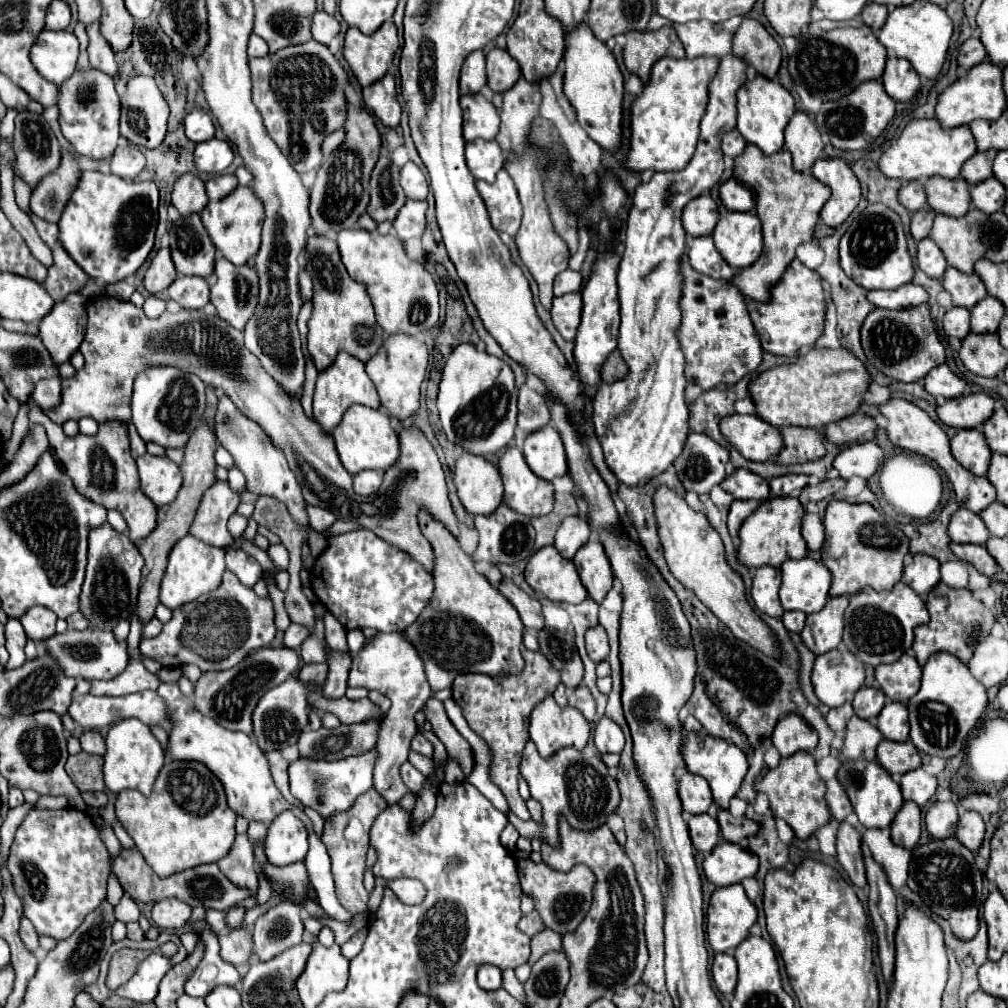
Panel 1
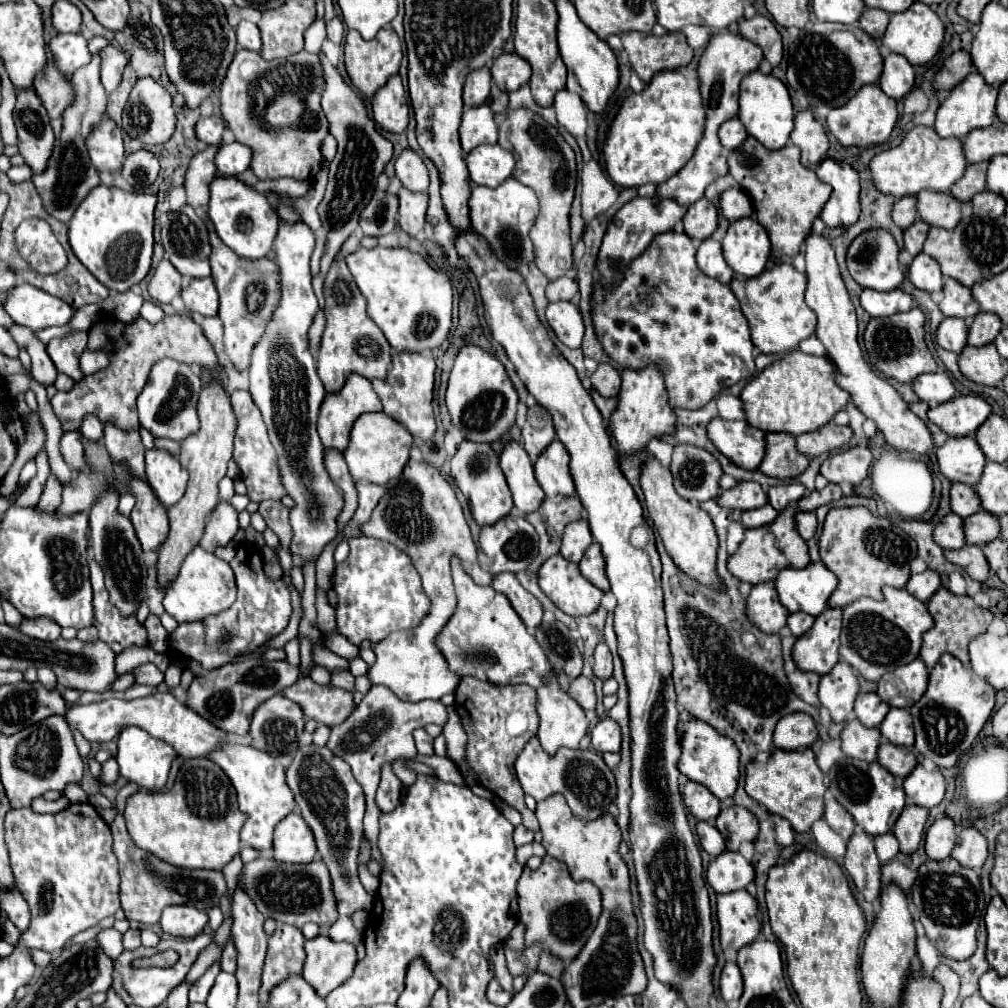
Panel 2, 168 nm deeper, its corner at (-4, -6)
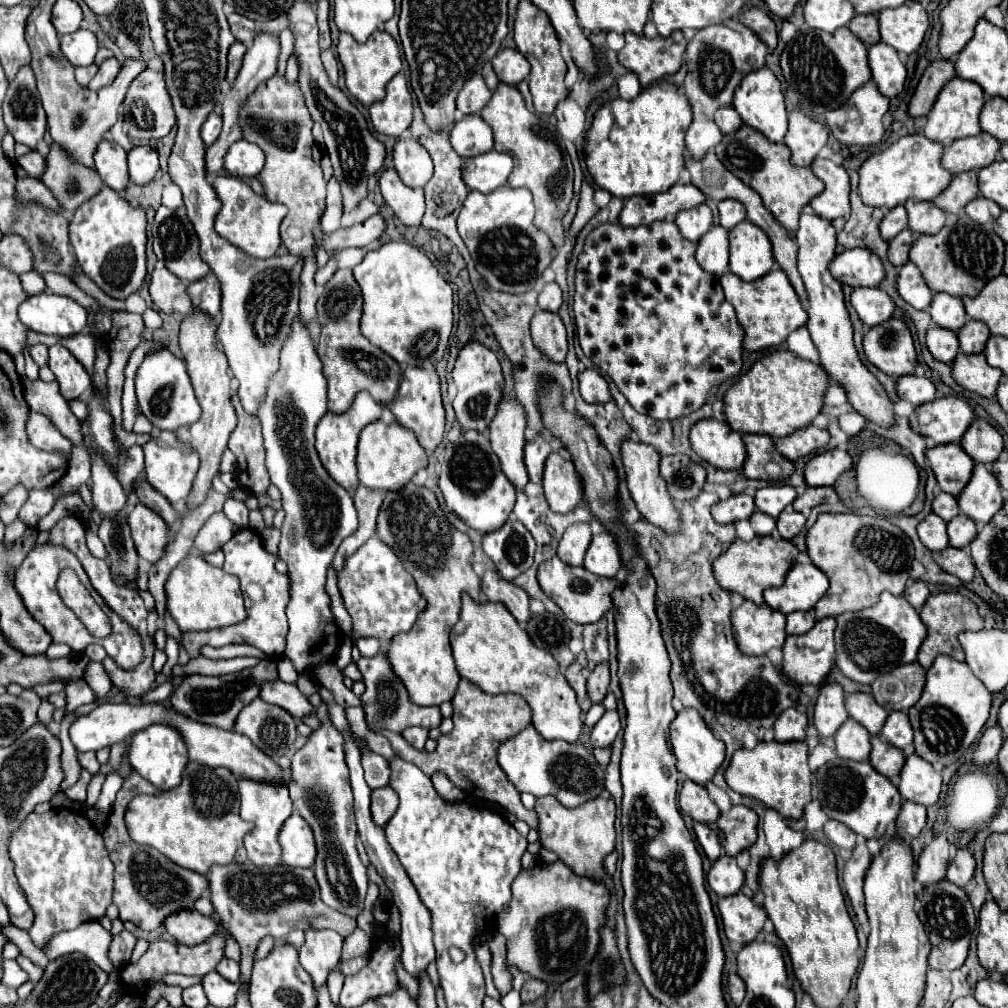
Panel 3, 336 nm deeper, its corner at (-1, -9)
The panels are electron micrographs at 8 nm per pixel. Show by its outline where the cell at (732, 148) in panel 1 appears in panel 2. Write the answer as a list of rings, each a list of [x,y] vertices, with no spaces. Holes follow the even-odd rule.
[[[738,117],[724,121],[720,125],[718,135],[720,135],[720,141],[726,149],[738,149],[738,145],[742,145],[742,141],[746,141],[746,137],[748,137],[746,127],[742,125],[742,121]]]

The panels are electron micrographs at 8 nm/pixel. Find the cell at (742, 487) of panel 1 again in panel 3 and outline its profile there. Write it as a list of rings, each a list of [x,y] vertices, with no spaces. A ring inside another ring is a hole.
[[[731,494],[727,500],[713,504],[711,514],[719,524],[731,524],[737,520],[747,520],[755,512],[755,500],[749,494]]]

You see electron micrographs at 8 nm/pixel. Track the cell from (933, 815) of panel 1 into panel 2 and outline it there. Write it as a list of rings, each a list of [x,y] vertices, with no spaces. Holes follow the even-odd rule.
[[[944,815],[936,819],[928,827],[926,839],[924,839],[924,849],[926,849],[928,859],[934,859],[934,861],[948,859],[954,849],[954,835],[956,835],[956,825],[950,817]]]

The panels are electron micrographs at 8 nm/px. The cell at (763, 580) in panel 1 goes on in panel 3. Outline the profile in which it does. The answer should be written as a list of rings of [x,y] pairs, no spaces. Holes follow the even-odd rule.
[[[745,600],[737,610],[733,610],[731,622],[739,648],[751,656],[763,656],[771,648],[781,648],[787,638],[785,616],[767,608],[767,604]]]

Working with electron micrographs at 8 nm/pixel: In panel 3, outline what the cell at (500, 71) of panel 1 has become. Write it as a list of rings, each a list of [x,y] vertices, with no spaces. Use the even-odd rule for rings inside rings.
[[[511,48],[499,50],[497,56],[491,60],[493,70],[499,78],[499,82],[503,84],[511,84],[517,86],[521,80],[525,80],[529,76],[529,62],[527,58]]]

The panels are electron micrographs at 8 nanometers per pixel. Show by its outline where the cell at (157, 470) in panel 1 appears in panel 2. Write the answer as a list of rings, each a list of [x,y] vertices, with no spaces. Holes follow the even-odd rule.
[[[164,449],[146,451],[146,477],[156,497],[166,507],[172,507],[182,499],[188,483],[188,471],[180,465],[176,455]]]

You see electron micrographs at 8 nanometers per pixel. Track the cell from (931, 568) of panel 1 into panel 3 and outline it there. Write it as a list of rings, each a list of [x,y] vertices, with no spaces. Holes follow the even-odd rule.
[[[915,580],[911,586],[907,586],[905,588],[905,592],[903,592],[903,596],[907,598],[907,602],[913,606],[913,608],[917,608],[917,610],[921,610],[921,606],[925,604],[925,600],[927,600],[927,596],[929,596],[931,592],[929,592],[929,588],[927,588],[927,584],[923,582],[923,580]]]

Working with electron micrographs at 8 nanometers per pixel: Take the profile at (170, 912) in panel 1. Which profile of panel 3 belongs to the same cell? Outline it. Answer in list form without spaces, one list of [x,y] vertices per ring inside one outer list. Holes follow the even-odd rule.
[[[179,910],[167,916],[163,922],[165,930],[185,946],[195,946],[217,932],[217,920],[203,916],[197,910]]]

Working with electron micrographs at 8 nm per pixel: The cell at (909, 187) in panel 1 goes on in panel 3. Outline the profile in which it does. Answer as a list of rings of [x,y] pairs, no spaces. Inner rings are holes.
[[[899,206],[899,208],[893,208],[885,214],[879,230],[881,230],[881,236],[885,240],[891,240],[895,238],[903,228],[907,228],[907,210],[905,206]]]

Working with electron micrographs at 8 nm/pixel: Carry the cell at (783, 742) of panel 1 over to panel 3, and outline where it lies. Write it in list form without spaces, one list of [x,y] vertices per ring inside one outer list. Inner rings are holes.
[[[789,708],[775,722],[775,740],[777,742],[797,742],[797,740],[805,740],[807,726],[809,724],[807,724],[805,712],[795,710],[795,708]]]

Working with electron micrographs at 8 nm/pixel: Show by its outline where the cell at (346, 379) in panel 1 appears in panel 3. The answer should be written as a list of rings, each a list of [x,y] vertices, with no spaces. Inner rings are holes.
[[[357,392],[351,408],[343,414],[331,414],[327,412],[319,424],[317,424],[317,442],[315,448],[319,452],[319,458],[325,466],[325,470],[331,474],[331,478],[341,484],[343,488],[349,488],[353,484],[357,484],[357,468],[355,468],[355,454],[357,454],[357,440],[359,440],[359,432],[375,422],[381,416],[381,406],[373,400],[373,396],[369,392]]]

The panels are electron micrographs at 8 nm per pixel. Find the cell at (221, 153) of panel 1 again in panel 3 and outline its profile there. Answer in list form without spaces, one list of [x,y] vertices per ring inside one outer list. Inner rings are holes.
[[[247,140],[235,142],[225,156],[225,170],[231,176],[239,176],[239,178],[257,176],[263,164],[265,164],[265,156],[261,148],[257,148]]]

